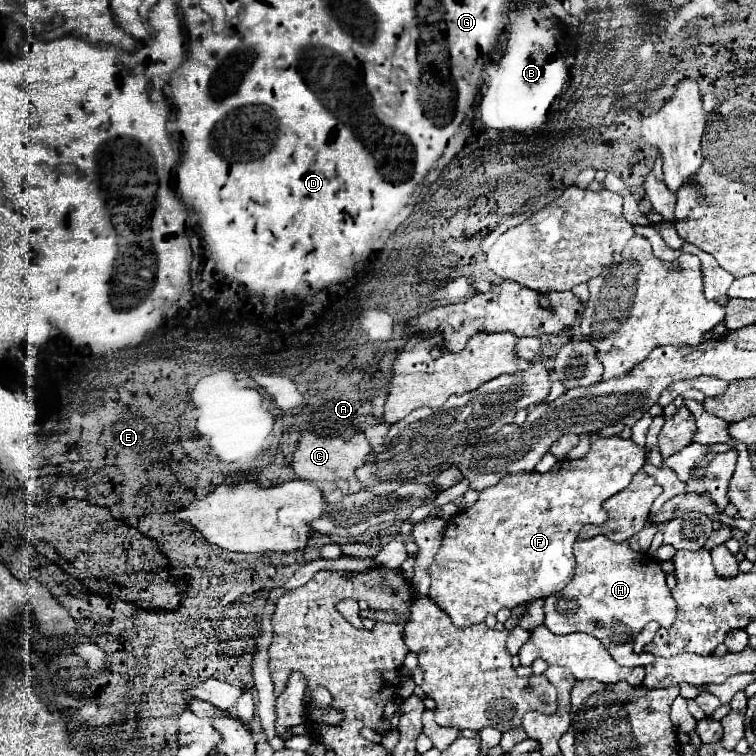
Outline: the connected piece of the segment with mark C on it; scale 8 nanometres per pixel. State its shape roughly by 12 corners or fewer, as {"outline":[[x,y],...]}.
{"outline":[[301,430],[291,466],[303,480],[353,478],[371,452],[349,440]]}

